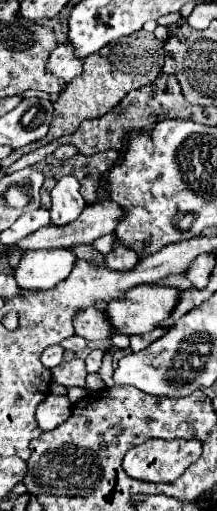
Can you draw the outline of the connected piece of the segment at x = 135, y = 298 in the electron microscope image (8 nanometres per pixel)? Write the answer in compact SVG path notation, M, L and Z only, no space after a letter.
M137 285L125 293L123 299L109 301L105 307L105 317L113 325L115 333L141 335L157 327L159 321L169 317L177 305L179 289L157 287L157 285Z

